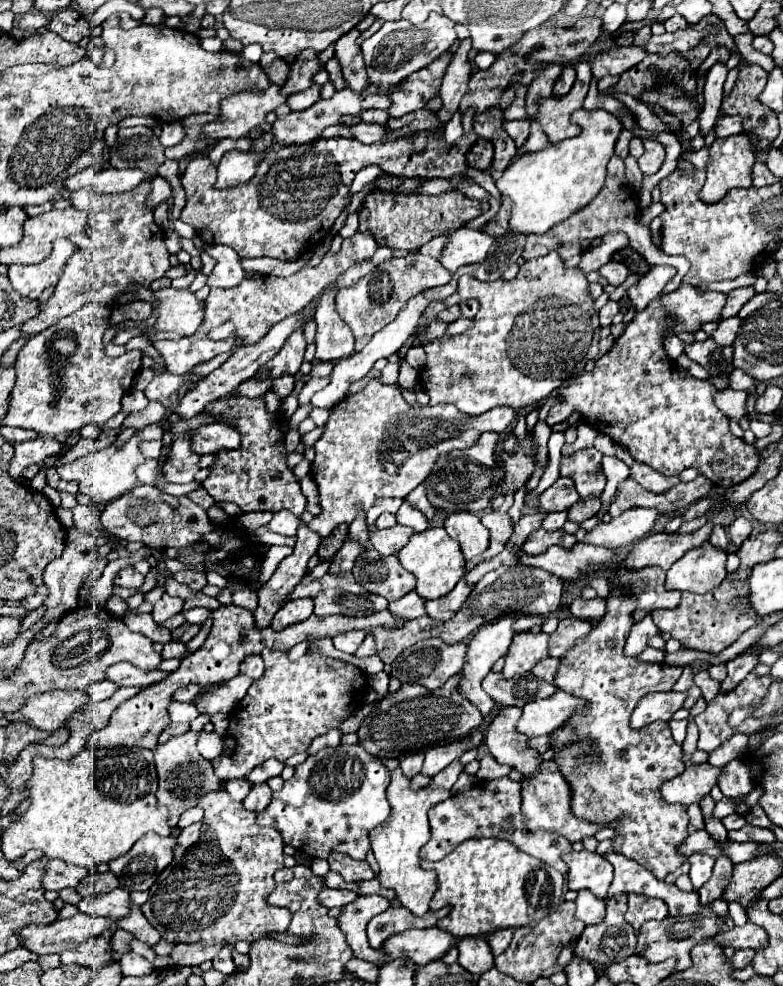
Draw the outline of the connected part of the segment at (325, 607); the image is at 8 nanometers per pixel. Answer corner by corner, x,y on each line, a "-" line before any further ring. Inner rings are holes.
307,574
307,578
303,578
303,582
299,582
299,586
295,586
295,590
291,592
291,598
301,598
307,596
313,600
315,604
315,614
317,616
331,616
331,614
343,614
343,616
369,616
375,612
381,612
387,608
387,600
383,596
373,596
369,592
365,592
353,578
353,574
339,574
339,576
331,576
325,574
319,580
313,580
311,574

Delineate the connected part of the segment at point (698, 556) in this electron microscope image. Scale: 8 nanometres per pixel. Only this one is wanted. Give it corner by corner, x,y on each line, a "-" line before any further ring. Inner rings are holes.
703,542
703,546
689,550
667,570
665,586
667,590
705,594
719,586
719,582
727,576
725,562
725,550
711,546
711,542

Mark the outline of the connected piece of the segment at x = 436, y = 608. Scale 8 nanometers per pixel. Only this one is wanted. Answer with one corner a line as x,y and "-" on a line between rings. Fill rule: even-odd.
459,580
459,584
443,598
427,600
427,614
435,620
451,620
457,614
457,610
465,604
471,590
473,586
469,586
465,580

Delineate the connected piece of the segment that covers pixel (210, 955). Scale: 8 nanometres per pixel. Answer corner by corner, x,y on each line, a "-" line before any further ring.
201,942
197,944
175,944
171,950
171,960
177,966
199,966
205,960
213,960
215,954
219,954
219,950
227,946
225,942
219,946
203,946

